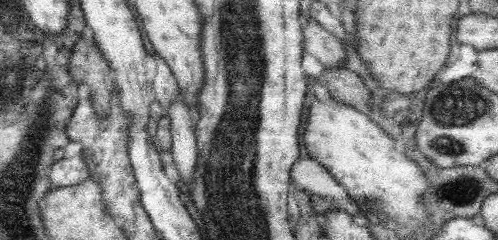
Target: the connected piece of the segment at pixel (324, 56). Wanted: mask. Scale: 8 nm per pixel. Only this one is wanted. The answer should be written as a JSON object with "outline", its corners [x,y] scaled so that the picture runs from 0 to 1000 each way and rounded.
{"outline":[[[622,75],[604,113],[608,213],[627,229],[627,317],[645,304],[649,283],[689,279],[693,204],[675,150],[659,142],[657,125]]]}

